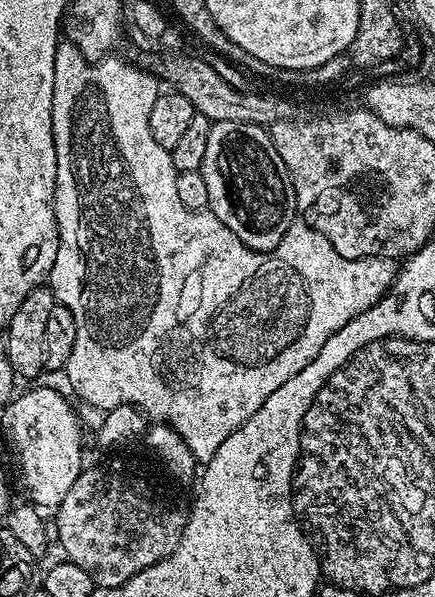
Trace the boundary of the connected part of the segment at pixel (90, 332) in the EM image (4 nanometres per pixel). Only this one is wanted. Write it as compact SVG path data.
M69 42L59 43L56 50L54 89L52 90L52 134L56 142L56 186L54 187L53 205L56 226L58 227L58 249L56 250L56 262L52 266L48 277L48 287L54 292L55 301L64 305L74 315L74 321L76 322L76 342L72 346L72 354L68 358L64 369L64 375L70 379L75 394L84 403L91 404L94 408L102 408L103 413L111 412L114 408L128 404L132 408L141 410L147 417L155 416L153 418L155 421L165 422L174 429L176 435L184 438L188 450L192 450L195 461L204 466L214 457L216 450L220 450L220 442L224 442L224 438L228 438L228 434L232 434L241 424L248 422L248 418L252 418L252 414L256 414L256 410L260 410L260 406L264 406L264 402L268 402L268 398L272 398L272 394L276 390L280 390L280 386L284 386L284 382L288 382L288 378L296 378L296 374L300 374L300 370L304 370L304 366L308 366L308 362L320 354L324 342L328 342L328 338L332 338L332 334L336 334L336 330L340 330L340 326L344 326L352 318L364 314L364 310L371 308L389 290L390 285L394 283L394 279L398 276L400 264L399 261L389 260L383 256L360 258L359 260L344 258L340 254L336 254L332 242L328 242L328 238L324 238L324 234L320 234L315 228L308 226L304 222L290 224L288 234L284 234L284 238L280 238L280 242L270 252L254 252L248 246L244 246L244 242L240 242L240 238L236 238L236 234L232 234L232 230L228 230L228 226L224 226L224 222L220 222L220 218L216 218L213 212L209 210L201 212L188 210L188 206L184 206L184 202L180 202L180 198L176 195L176 173L172 166L170 149L160 146L160 142L156 142L156 138L152 138L152 130L148 130L148 118L152 114L152 106L160 95L160 87L158 88L160 80L155 73L154 76L150 72L145 72L142 68L137 68L134 64L129 64L126 60L121 60L118 54L103 56L101 60L88 60L84 54L80 54L80 50L75 44Z

